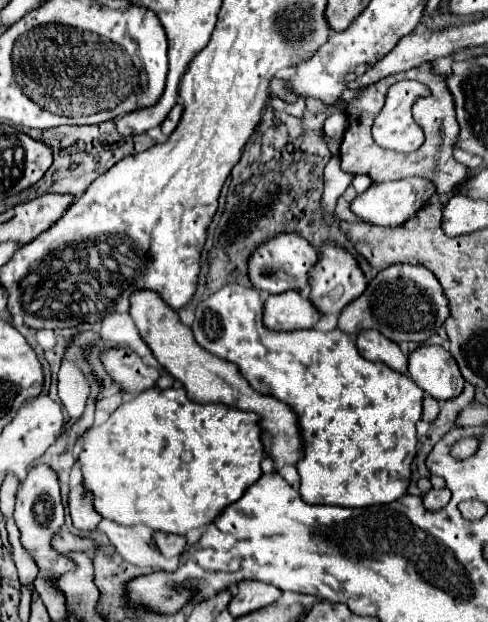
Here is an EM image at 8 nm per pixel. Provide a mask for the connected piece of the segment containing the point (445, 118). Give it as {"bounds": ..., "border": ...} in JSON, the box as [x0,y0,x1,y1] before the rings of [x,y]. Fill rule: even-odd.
{"bounds":[340,62,470,194],"border":[[[424,62],[424,64],[420,64],[420,68],[412,68],[408,72],[390,76],[388,80],[380,80],[380,84],[372,84],[372,88],[366,88],[354,100],[348,100],[346,102],[348,126],[346,126],[342,144],[340,144],[342,170],[346,170],[350,174],[366,174],[374,182],[402,180],[402,178],[410,178],[410,176],[420,176],[420,178],[426,178],[426,180],[434,182],[436,188],[438,188],[438,194],[460,192],[470,176],[468,176],[468,168],[454,158],[454,150],[456,150],[456,142],[458,142],[458,122],[456,122],[456,112],[454,112],[454,98],[448,92],[446,78],[448,78],[446,74],[436,74],[432,70],[430,62]],[[404,78],[418,80],[418,82],[426,84],[432,90],[432,94],[428,98],[416,98],[416,102],[412,106],[414,122],[422,128],[426,140],[420,146],[420,150],[410,152],[410,154],[382,150],[378,144],[374,144],[372,134],[370,134],[374,114],[378,114],[382,110],[384,96],[386,96],[388,88],[394,82],[404,80]]]}

